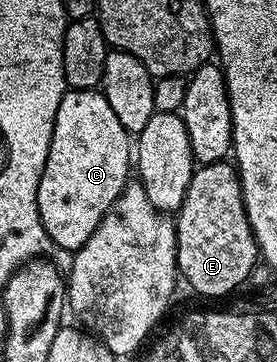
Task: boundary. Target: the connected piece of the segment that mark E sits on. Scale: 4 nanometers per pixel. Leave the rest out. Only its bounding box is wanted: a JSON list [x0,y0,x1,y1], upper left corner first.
[174,159,261,297]

